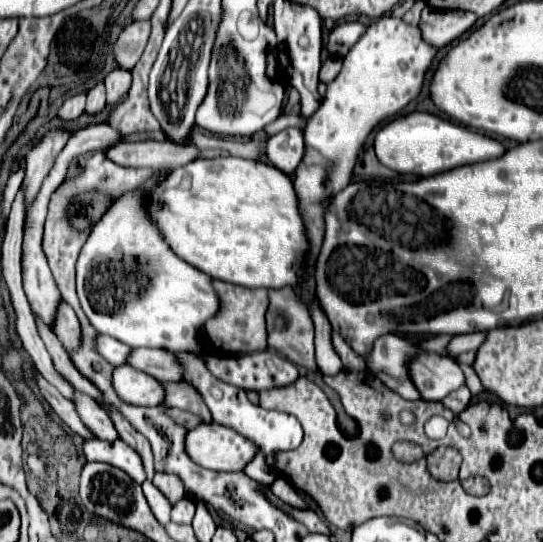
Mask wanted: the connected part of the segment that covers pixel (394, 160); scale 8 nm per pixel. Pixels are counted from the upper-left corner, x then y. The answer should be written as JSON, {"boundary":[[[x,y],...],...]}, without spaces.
{"boundary":[[[411,112],[407,116],[401,116],[383,126],[377,134],[379,162],[399,174],[435,176],[457,166],[493,160],[501,154],[505,154],[505,146],[499,144],[495,138],[451,124],[449,120],[443,120],[429,112]]]}

